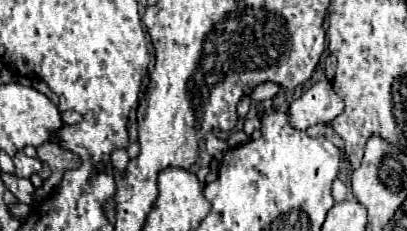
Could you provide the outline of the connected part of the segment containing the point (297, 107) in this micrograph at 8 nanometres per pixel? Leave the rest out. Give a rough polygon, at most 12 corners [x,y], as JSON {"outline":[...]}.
{"outline":[[330,80],[312,84],[290,104],[290,124],[330,124],[344,100]]}

